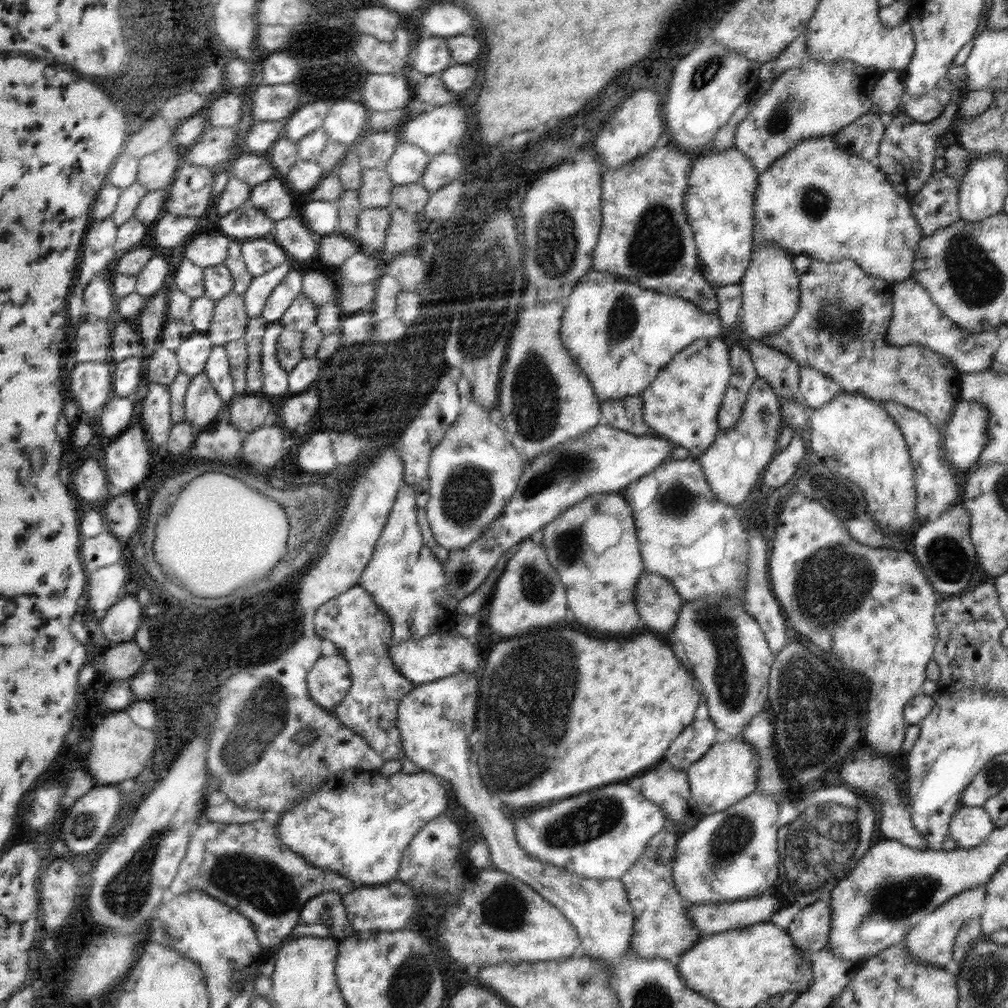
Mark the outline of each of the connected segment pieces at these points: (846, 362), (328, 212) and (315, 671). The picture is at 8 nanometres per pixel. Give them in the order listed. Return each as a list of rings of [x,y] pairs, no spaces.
[[[846,258],[840,262],[824,262],[822,260],[811,260],[811,265],[799,275],[799,307],[798,312],[792,317],[792,320],[779,332],[773,332],[767,338],[766,344],[772,348],[785,352],[794,362],[798,363],[799,368],[812,368],[819,373],[831,378],[840,388],[846,392],[859,392],[866,398],[882,402],[897,402],[902,406],[907,406],[912,410],[921,412],[929,421],[937,427],[944,427],[949,418],[953,415],[956,404],[959,401],[959,378],[962,373],[956,369],[954,364],[947,356],[940,352],[934,352],[925,346],[894,346],[887,343],[885,334],[891,321],[893,306],[891,300],[891,284],[885,280],[878,279],[864,272],[853,260]]]
[[[314,199],[302,210],[306,226],[318,237],[337,233],[338,213],[335,203]]]
[[[340,654],[321,656],[307,674],[309,697],[325,711],[332,712],[352,686],[347,660]]]

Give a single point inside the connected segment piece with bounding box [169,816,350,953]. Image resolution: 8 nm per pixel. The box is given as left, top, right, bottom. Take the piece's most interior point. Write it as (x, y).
(244, 865)

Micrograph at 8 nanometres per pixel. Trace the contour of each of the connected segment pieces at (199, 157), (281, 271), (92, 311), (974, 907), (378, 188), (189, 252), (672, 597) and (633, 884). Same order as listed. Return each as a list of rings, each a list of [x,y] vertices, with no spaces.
[[[206,127],[199,141],[186,149],[181,160],[190,165],[202,166],[206,169],[216,168],[224,164],[235,145],[234,130],[224,127]]]
[[[281,264],[272,270],[258,277],[252,277],[246,292],[244,293],[244,306],[249,318],[258,318],[261,316],[264,305],[270,296],[270,293],[282,282],[282,279],[289,273],[290,266]]]
[[[94,278],[86,286],[84,292],[84,304],[87,315],[96,319],[104,319],[112,314],[116,306],[116,295],[106,278]]]
[[[985,885],[967,888],[944,904],[936,907],[931,913],[923,914],[921,921],[912,927],[903,942],[911,957],[919,963],[928,963],[943,968],[949,968],[953,960],[954,943],[959,930],[971,920],[979,920],[985,913],[985,898],[987,890]]]
[[[368,168],[362,171],[362,184],[357,190],[362,208],[392,207],[391,190],[395,185],[385,168]]]
[[[198,234],[192,237],[192,242],[186,246],[186,259],[200,268],[223,264],[228,252],[230,237],[220,234]]]
[[[643,572],[634,598],[643,629],[664,637],[673,631],[684,602],[668,579]]]
[[[662,830],[648,841],[636,862],[621,876],[625,892],[633,910],[633,935],[631,952],[640,958],[661,958],[676,965],[684,951],[704,934],[701,934],[689,918],[689,902],[680,896],[673,879],[672,861],[678,836],[671,830]]]

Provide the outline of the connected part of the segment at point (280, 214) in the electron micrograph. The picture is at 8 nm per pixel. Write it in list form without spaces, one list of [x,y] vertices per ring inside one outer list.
[[[274,176],[251,187],[248,204],[267,214],[274,222],[290,216],[294,200],[283,177]]]

